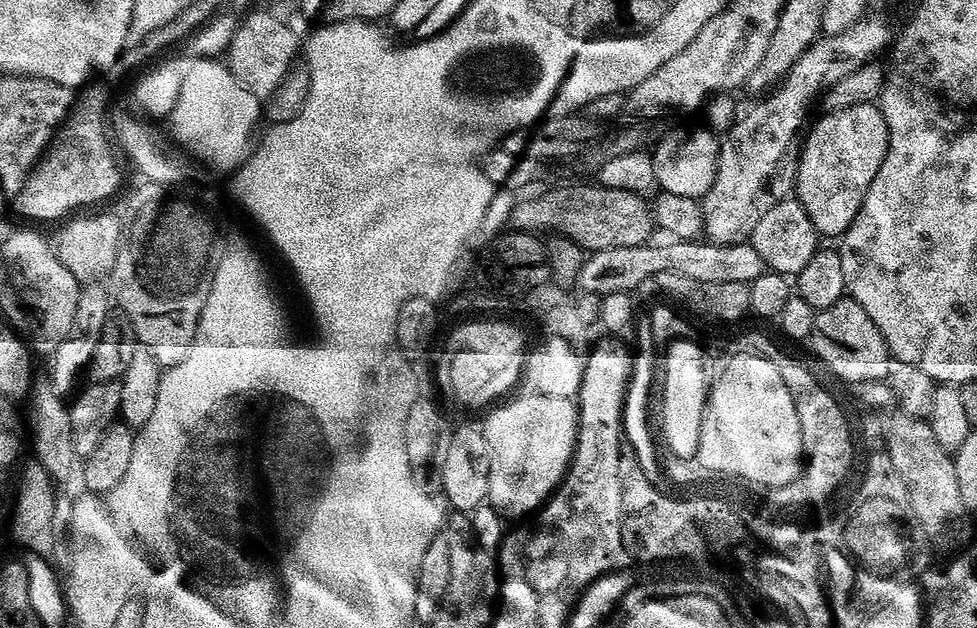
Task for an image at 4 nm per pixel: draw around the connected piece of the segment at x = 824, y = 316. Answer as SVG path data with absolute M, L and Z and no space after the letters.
M850 298L834 302L834 306L821 308L814 318L810 345L814 356L831 364L834 374L847 376L856 386L880 382L887 377L890 353L878 326L870 322L870 314Z

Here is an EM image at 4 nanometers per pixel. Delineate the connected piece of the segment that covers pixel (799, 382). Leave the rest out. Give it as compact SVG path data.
M789 358L785 365L780 366L780 373L790 390L790 398L794 398L794 410L798 410L804 462L800 476L794 478L794 482L786 486L764 488L762 492L770 503L777 504L780 508L788 508L791 504L810 506L814 500L829 492L848 467L848 433L845 432L844 422L840 419L840 412L837 411L835 403L825 395L826 390L820 391L820 388L813 384L810 379L811 370L803 363L795 362L795 359Z

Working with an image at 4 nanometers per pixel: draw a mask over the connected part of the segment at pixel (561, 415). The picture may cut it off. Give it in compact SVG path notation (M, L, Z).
M520 394L517 400L509 399L509 404L501 403L482 423L482 431L488 443L490 454L490 478L488 479L488 499L497 512L505 517L520 516L523 512L535 513L556 490L557 484L564 479L576 446L578 427L578 408L566 398L546 398Z

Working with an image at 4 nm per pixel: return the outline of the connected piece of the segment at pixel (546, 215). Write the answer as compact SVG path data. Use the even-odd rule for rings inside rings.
M595 182L576 184L573 188L552 188L529 200L517 199L512 205L510 224L518 232L565 236L589 253L646 244L651 237L648 235L654 232L652 209L641 193L602 188Z

